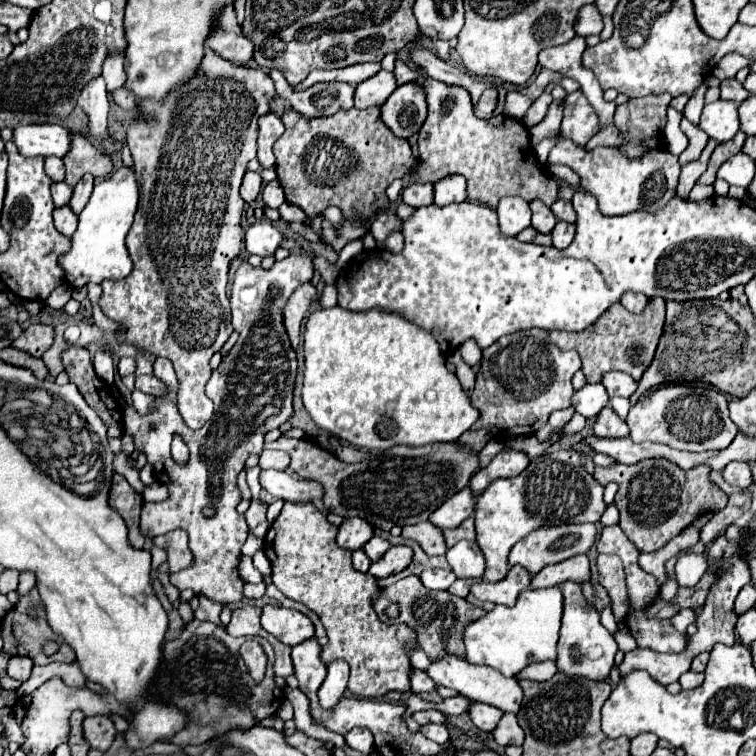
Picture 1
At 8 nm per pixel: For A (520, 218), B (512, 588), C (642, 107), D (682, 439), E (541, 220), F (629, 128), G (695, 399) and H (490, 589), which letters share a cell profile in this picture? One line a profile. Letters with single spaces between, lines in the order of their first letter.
A
B H
C F
D G
E

